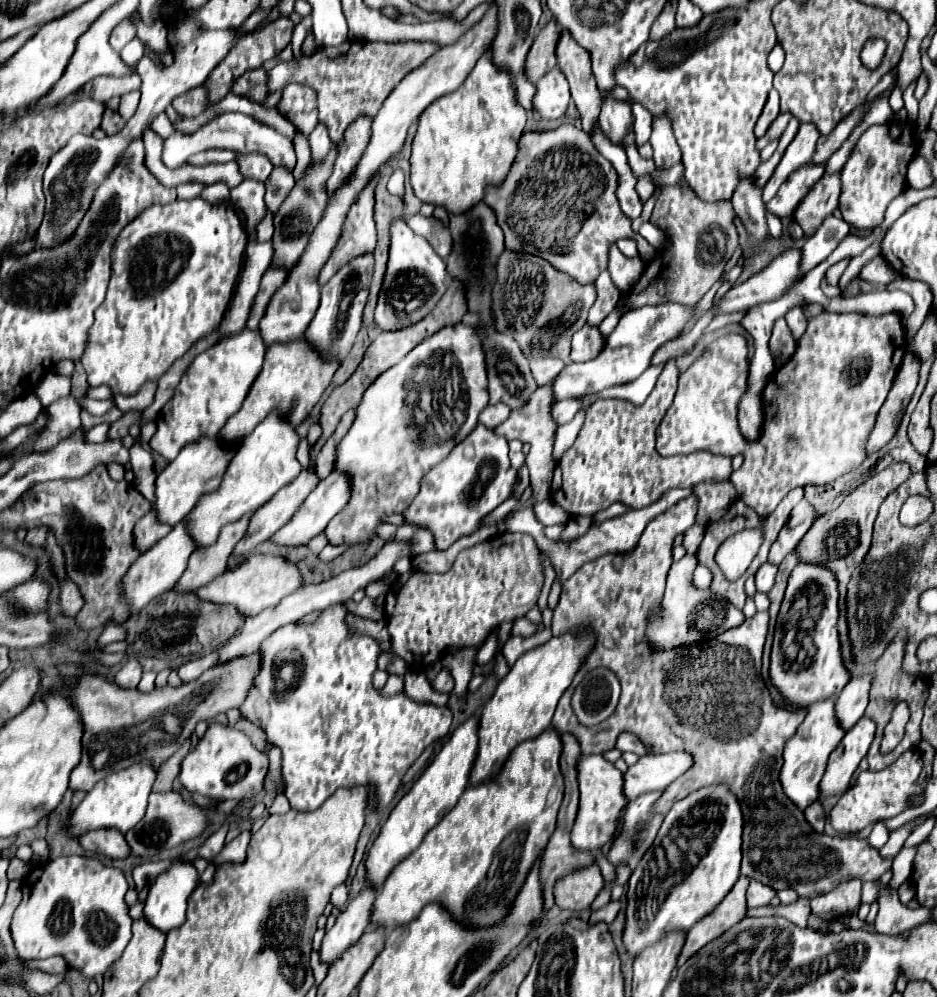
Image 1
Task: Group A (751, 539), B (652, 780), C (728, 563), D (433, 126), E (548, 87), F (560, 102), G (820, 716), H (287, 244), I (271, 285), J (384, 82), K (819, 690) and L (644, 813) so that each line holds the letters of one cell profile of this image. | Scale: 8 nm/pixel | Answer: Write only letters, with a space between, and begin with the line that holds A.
A C
B
D
E F
G
H
I
J
K
L

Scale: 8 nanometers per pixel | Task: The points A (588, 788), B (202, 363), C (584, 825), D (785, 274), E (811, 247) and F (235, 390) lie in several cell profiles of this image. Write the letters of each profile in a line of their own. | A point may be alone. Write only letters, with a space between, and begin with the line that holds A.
A C
B F
D
E

